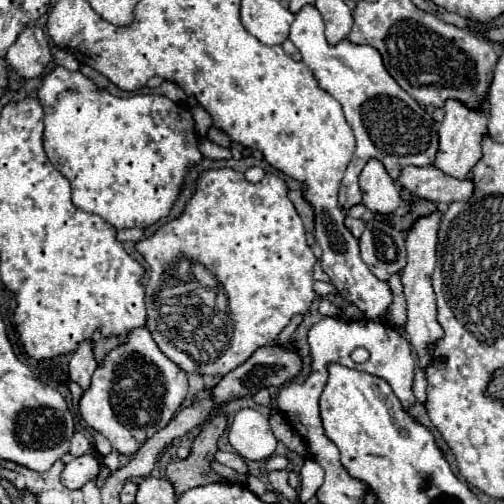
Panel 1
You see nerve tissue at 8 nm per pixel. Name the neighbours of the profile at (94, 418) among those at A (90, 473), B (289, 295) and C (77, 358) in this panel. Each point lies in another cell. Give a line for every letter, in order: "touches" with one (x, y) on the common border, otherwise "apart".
A: apart
B: touches (165, 353)
C: touches (91, 377)

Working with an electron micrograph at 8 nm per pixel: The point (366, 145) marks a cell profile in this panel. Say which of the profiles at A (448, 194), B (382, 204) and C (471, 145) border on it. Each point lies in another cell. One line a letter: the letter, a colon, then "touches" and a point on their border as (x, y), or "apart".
A: touches (411, 165)
B: touches (363, 167)
C: touches (438, 143)

